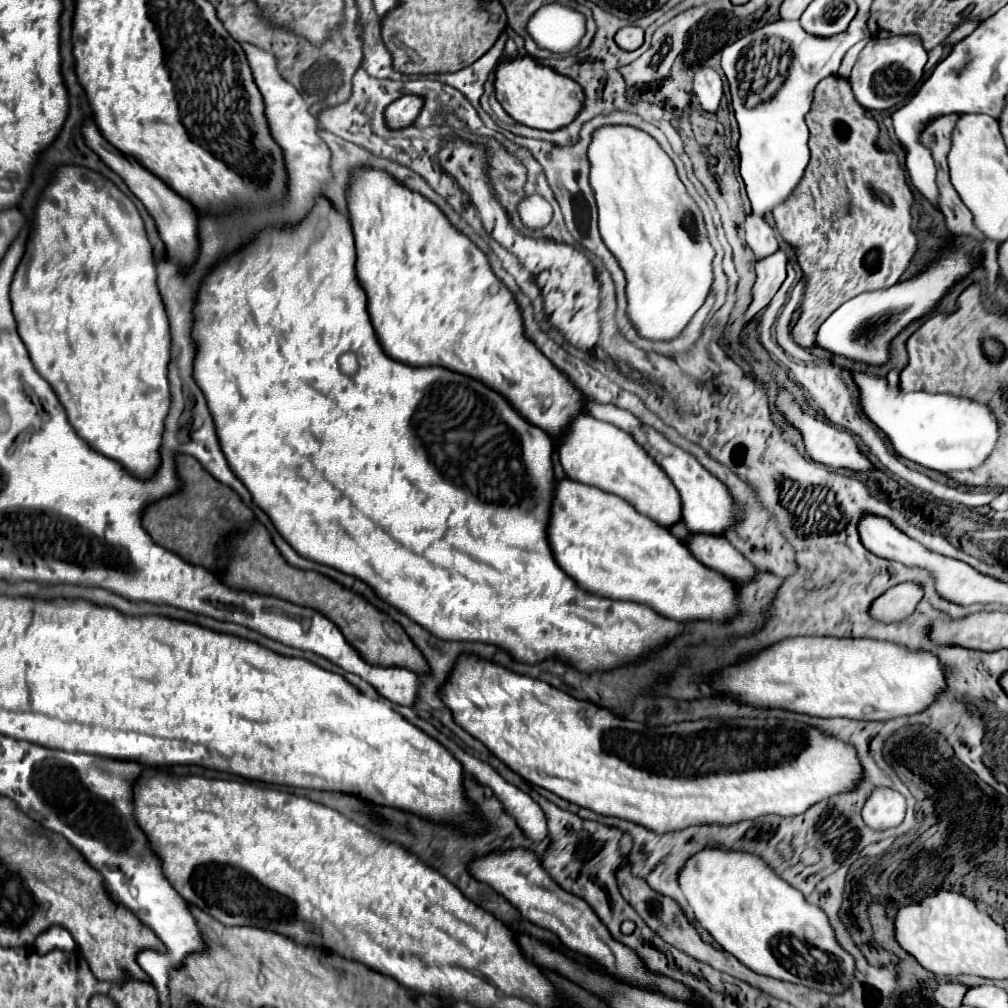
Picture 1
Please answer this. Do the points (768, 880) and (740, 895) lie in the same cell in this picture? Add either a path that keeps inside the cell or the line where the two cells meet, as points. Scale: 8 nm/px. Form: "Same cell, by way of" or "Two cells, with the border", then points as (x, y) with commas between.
Same cell, by way of (752, 872)

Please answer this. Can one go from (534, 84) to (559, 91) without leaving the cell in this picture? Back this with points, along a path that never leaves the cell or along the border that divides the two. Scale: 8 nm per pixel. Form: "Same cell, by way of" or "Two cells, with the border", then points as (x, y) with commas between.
Same cell, by way of (537, 99), (560, 95)

